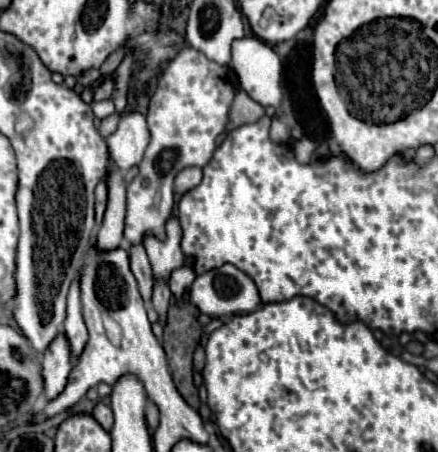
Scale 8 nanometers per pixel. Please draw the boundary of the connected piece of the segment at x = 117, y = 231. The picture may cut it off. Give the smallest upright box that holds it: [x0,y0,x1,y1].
[96,171,126,249]

